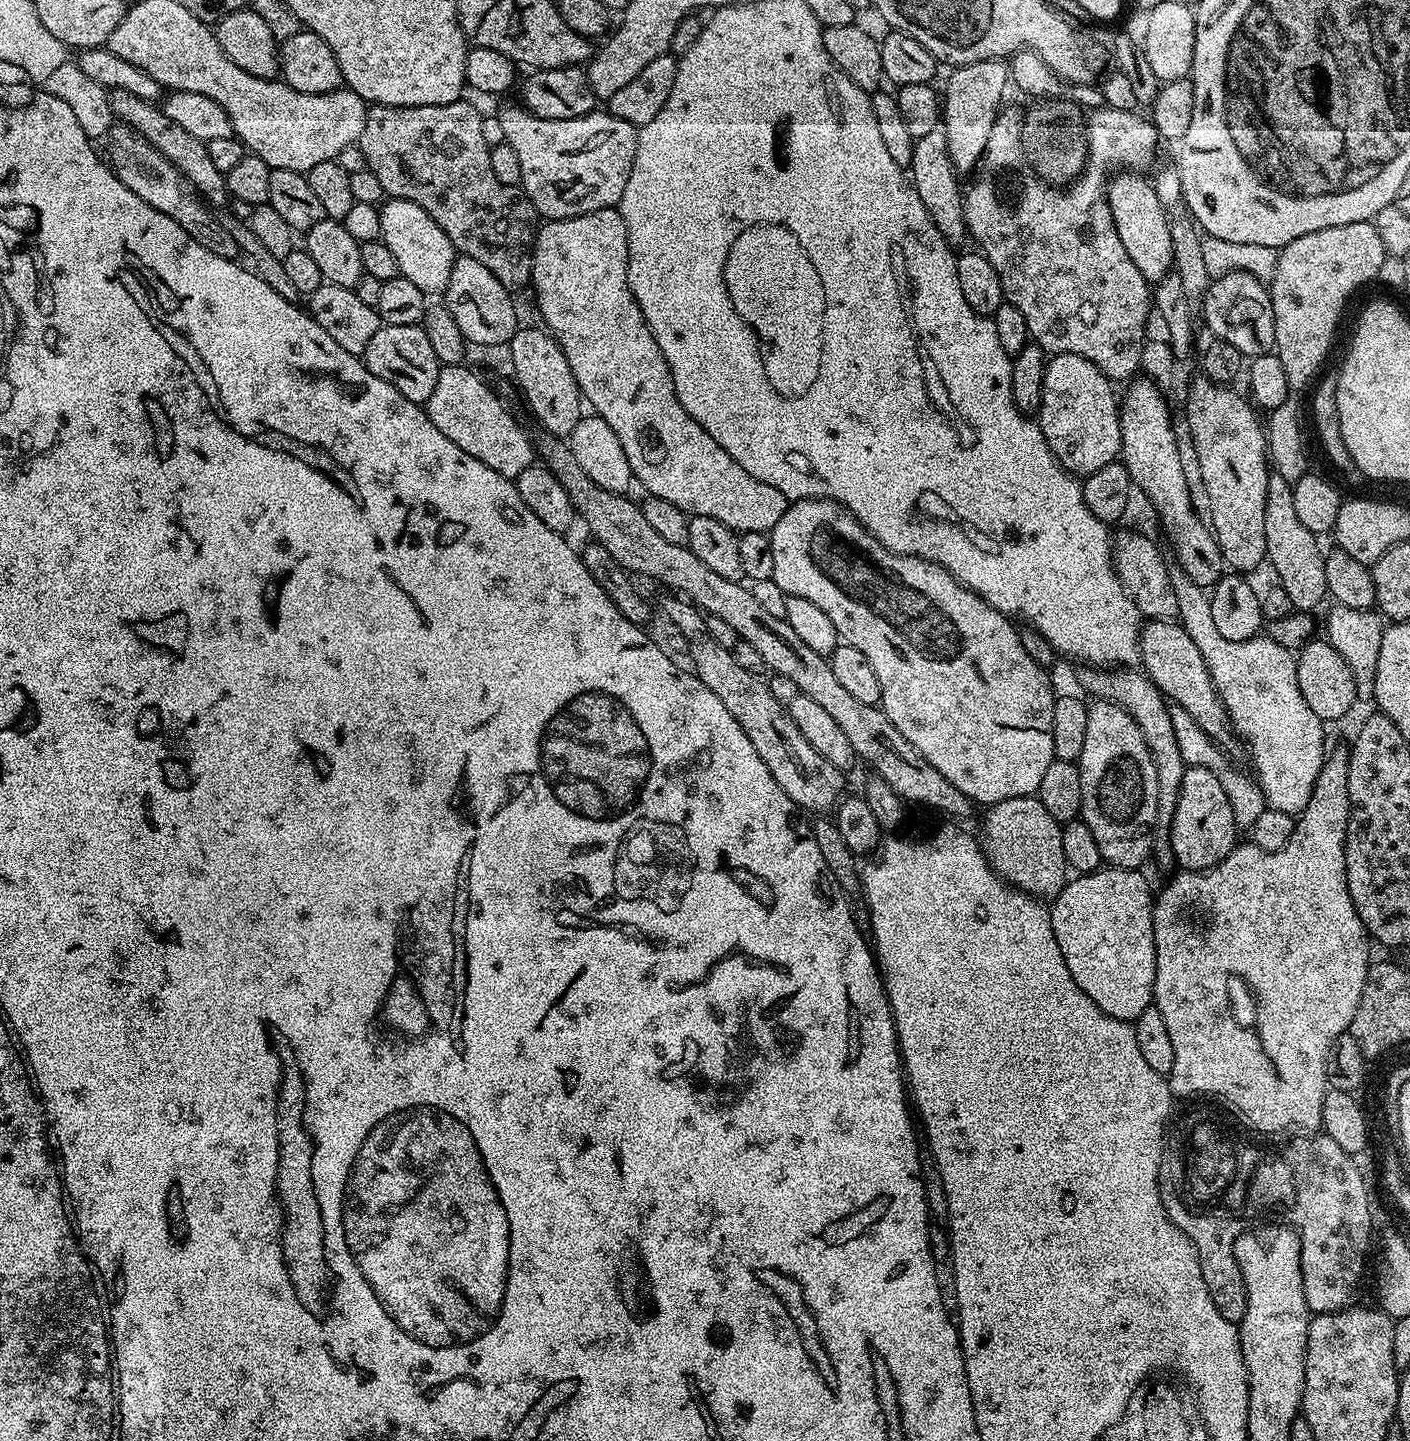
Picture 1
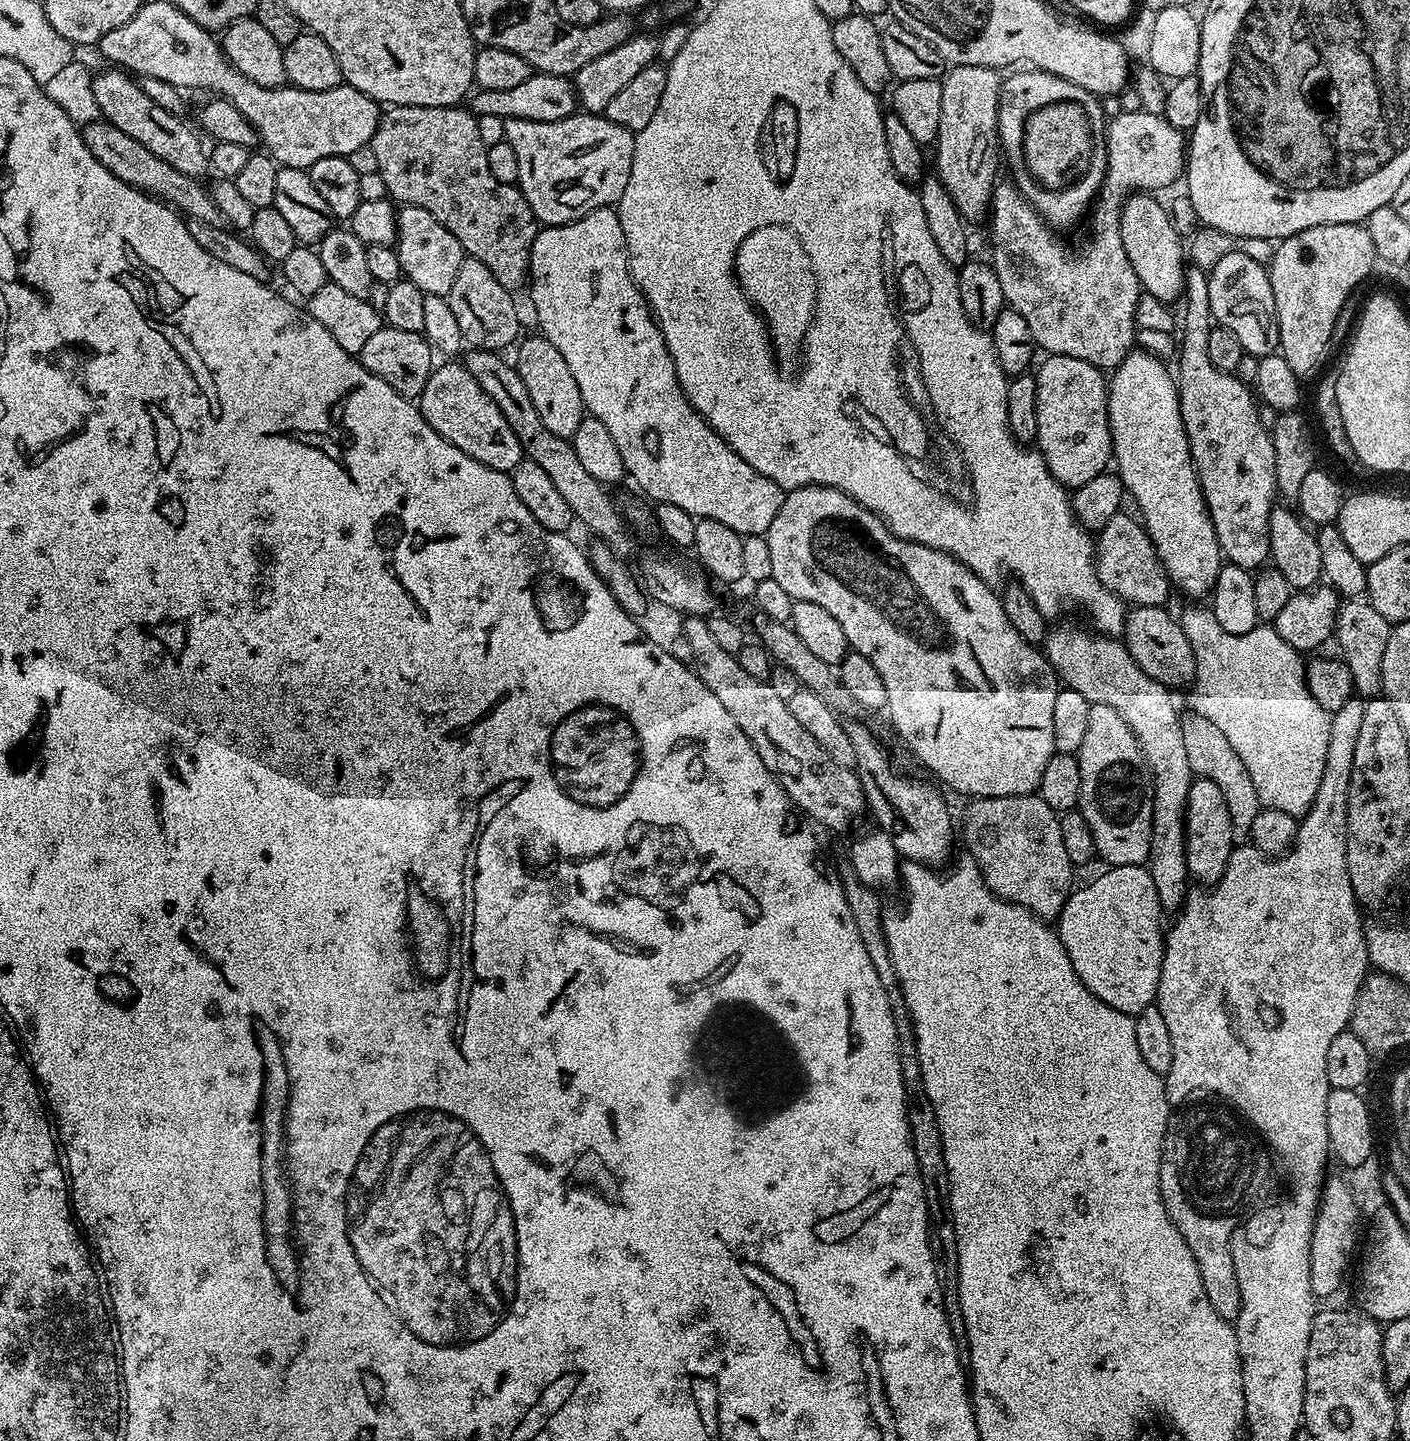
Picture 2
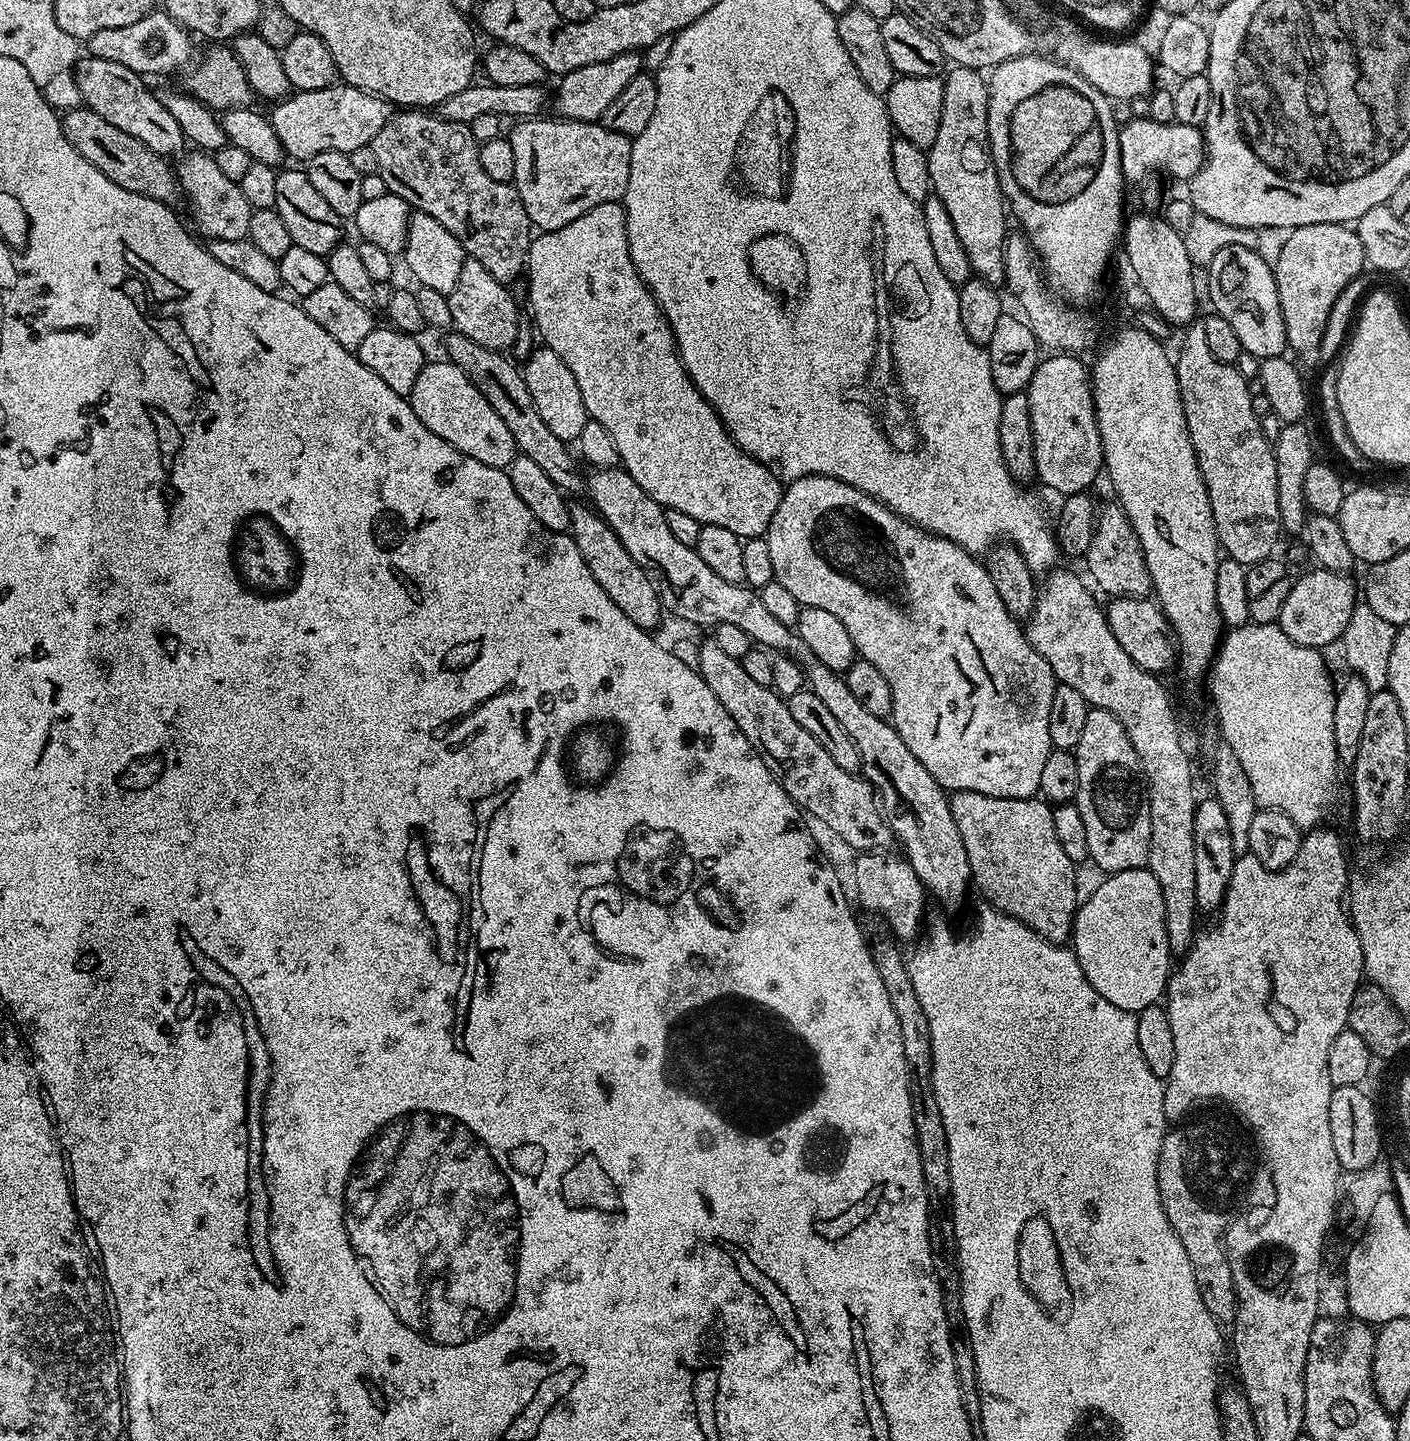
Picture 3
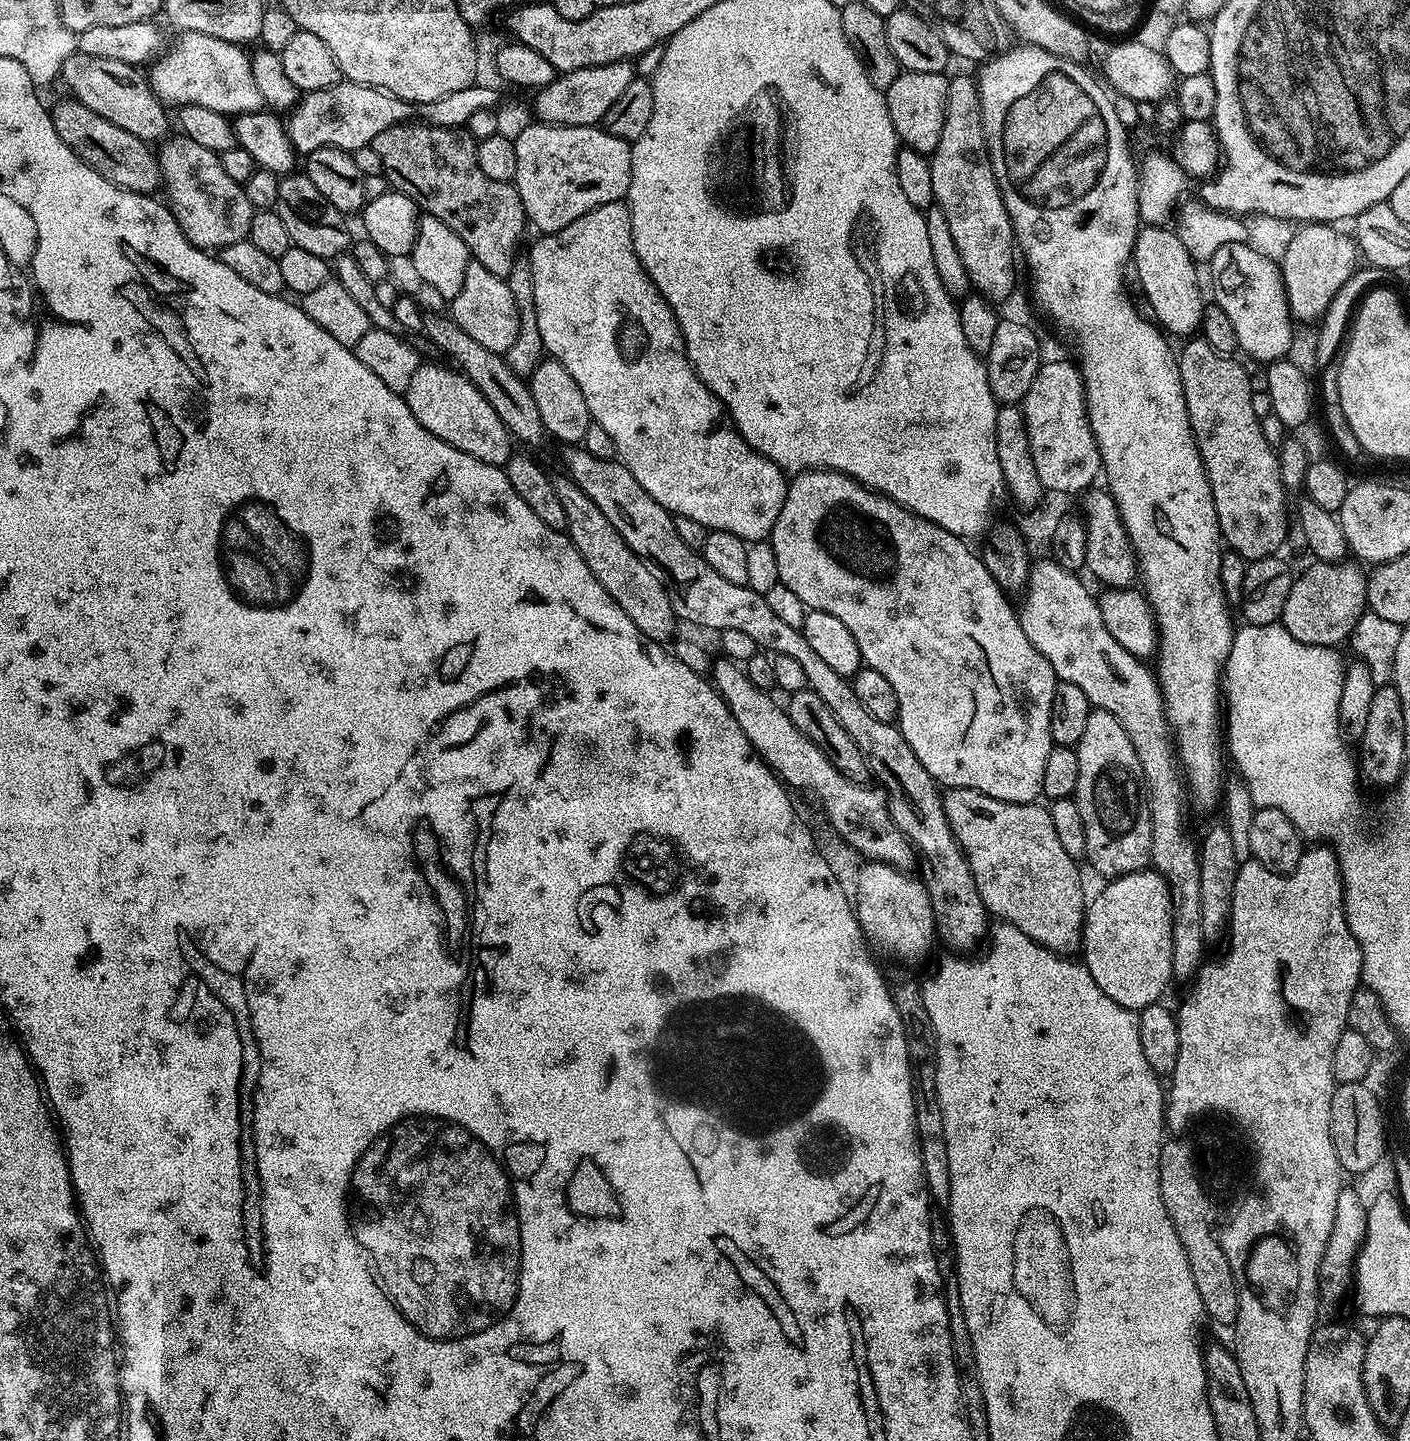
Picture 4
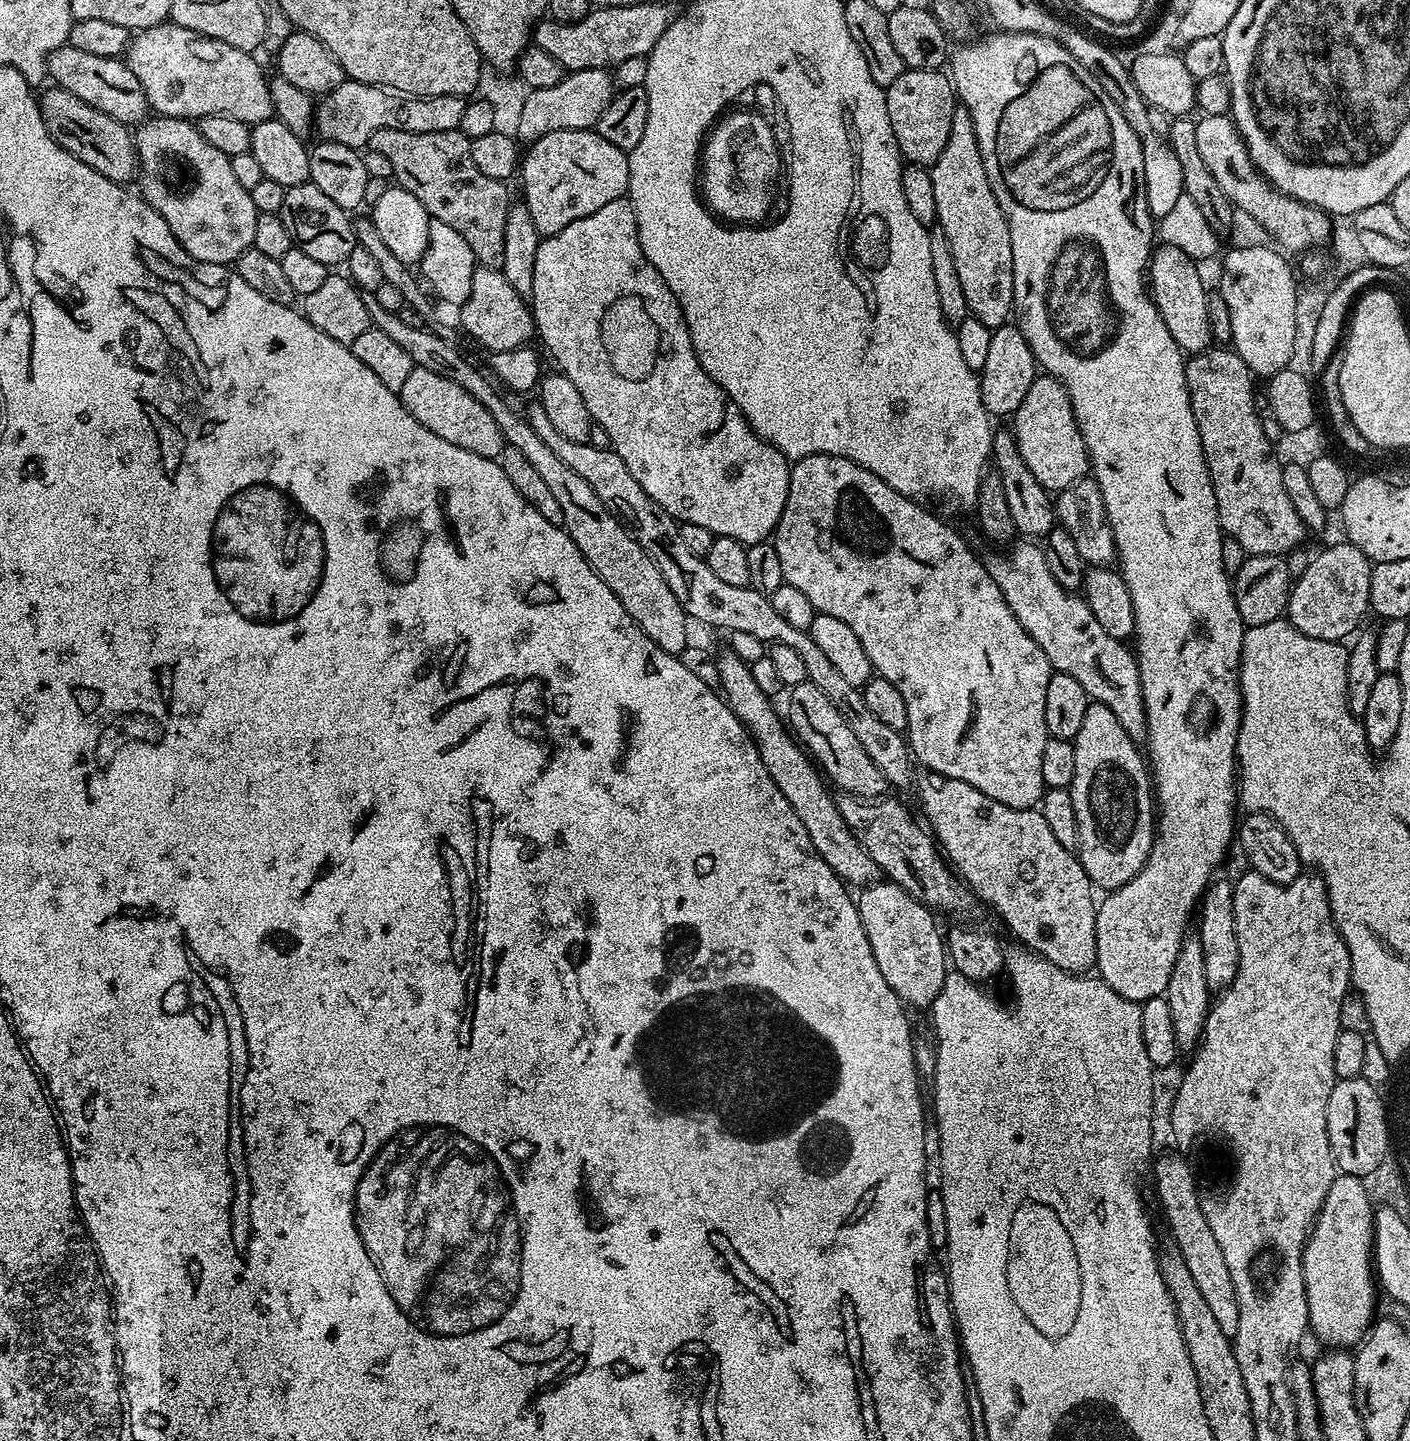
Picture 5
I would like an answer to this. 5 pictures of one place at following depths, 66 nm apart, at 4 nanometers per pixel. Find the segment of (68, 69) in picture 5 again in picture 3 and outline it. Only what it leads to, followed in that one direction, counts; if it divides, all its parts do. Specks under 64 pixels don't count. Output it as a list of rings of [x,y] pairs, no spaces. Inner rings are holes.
[[[85,55],[77,59],[74,75],[83,103],[94,110],[94,114],[102,114],[110,126],[118,126],[118,130],[130,134],[130,138],[138,138],[147,148],[165,158],[171,157],[171,152],[179,153],[185,147],[186,141],[178,122],[174,122],[170,110],[162,106],[159,95],[144,85],[146,80],[141,73],[118,62],[106,62],[106,58]]]

